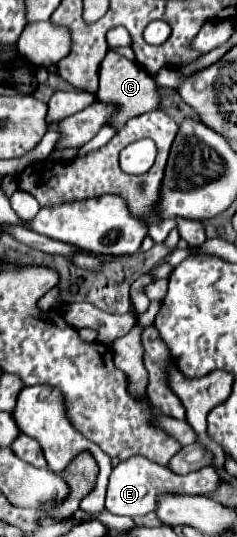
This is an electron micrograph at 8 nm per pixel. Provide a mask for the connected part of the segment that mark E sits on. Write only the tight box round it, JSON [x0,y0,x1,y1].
[105,456,219,516]

